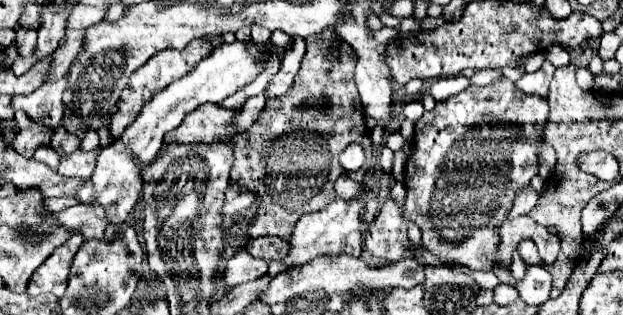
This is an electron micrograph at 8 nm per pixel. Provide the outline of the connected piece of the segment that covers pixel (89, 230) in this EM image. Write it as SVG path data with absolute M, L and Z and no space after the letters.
M79 203L66 208L66 210L60 210L60 212L52 214L52 216L58 222L58 226L62 226L66 230L76 230L86 240L90 240L90 238L102 240L104 230L108 226L104 208L96 206L96 204L92 206L92 204Z

